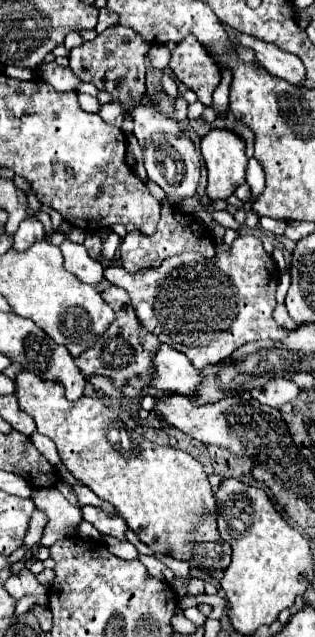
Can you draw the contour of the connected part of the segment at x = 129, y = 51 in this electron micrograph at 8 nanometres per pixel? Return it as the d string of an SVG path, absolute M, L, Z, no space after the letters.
M115 26L107 28L95 40L73 48L69 52L69 66L83 82L91 82L101 92L111 94L113 100L125 106L125 114L129 114L129 104L137 106L145 94L145 54L149 48L151 46L147 46L147 42L143 42L143 38L139 38L133 30Z

